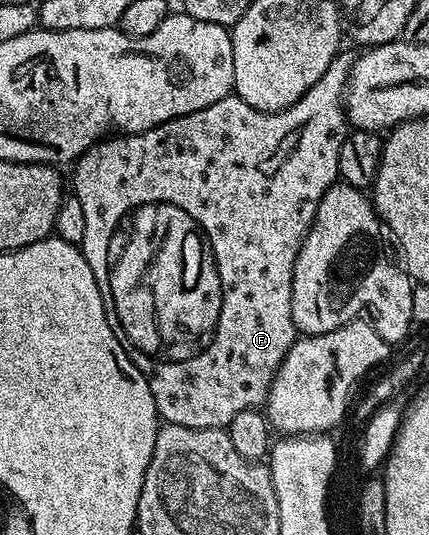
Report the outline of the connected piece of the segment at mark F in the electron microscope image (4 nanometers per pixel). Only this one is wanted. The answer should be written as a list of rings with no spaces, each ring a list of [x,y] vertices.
[[[334,59],[324,77],[320,77],[320,81],[316,81],[316,85],[312,85],[312,89],[308,89],[300,101],[282,111],[261,111],[248,105],[248,101],[239,95],[231,93],[216,101],[216,105],[208,105],[208,109],[170,119],[140,135],[119,135],[95,142],[73,164],[72,195],[80,201],[80,209],[84,209],[84,237],[80,244],[82,256],[96,277],[108,325],[112,325],[116,341],[120,341],[124,353],[128,353],[130,360],[137,363],[146,374],[152,397],[156,401],[159,420],[192,429],[226,429],[229,428],[232,417],[241,411],[253,411],[265,404],[266,393],[296,338],[296,328],[292,321],[294,262],[306,240],[306,234],[318,216],[318,206],[324,193],[340,179],[340,145],[344,145],[348,134],[346,108],[343,106],[348,63],[344,59]]]

